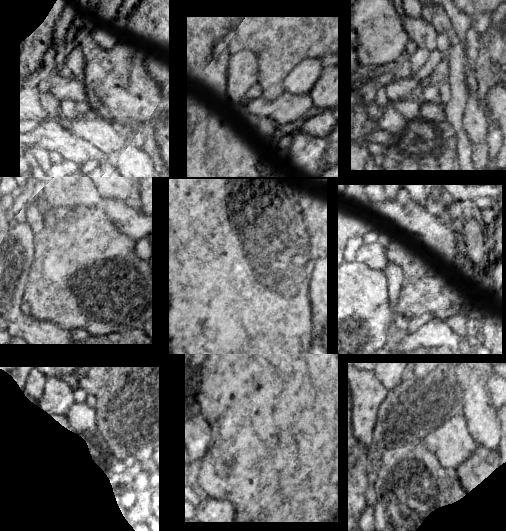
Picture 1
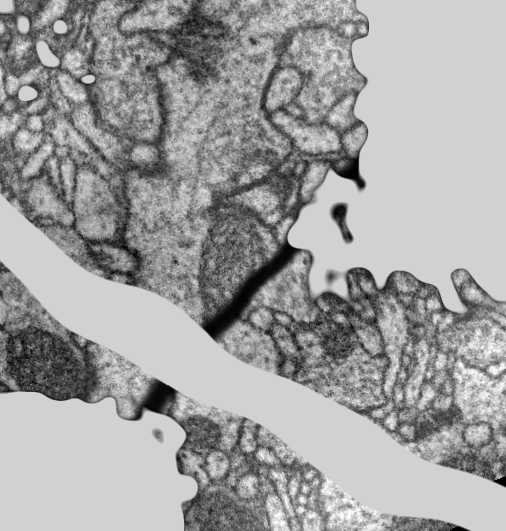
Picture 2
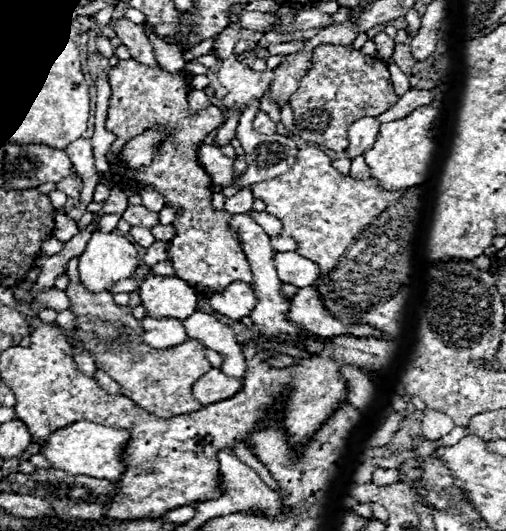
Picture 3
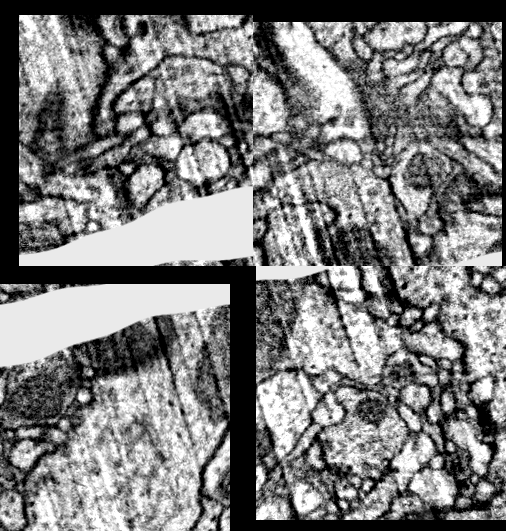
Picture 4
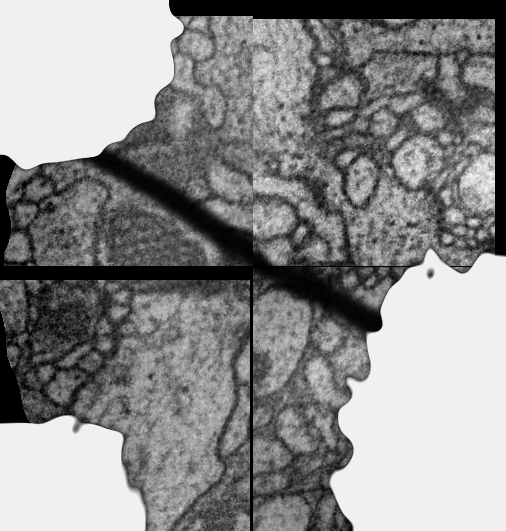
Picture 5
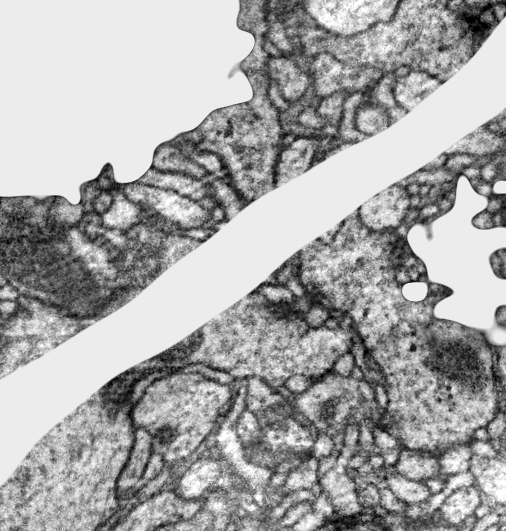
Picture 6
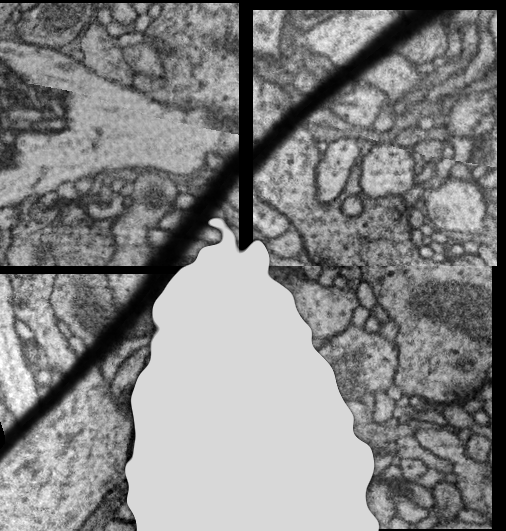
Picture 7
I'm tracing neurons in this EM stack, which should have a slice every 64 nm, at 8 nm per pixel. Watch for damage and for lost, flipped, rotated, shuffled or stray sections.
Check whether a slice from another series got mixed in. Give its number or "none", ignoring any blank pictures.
none

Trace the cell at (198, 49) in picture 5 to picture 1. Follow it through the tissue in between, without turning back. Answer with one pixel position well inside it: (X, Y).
(62, 87)

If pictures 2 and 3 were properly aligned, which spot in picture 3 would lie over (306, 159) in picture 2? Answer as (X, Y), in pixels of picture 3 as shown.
(235, 321)

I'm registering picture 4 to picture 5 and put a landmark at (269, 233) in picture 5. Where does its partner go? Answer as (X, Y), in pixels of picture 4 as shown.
(60, 230)

